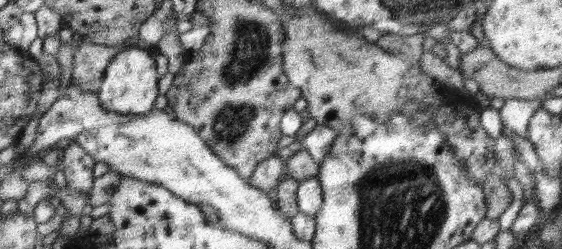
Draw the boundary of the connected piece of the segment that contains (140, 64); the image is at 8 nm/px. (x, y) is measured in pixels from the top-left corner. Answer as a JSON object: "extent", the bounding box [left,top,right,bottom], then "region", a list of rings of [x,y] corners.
{"extent":[98,42,159,114],"region":[[[129,42],[123,45],[123,49],[110,60],[110,64],[104,70],[104,76],[98,90],[98,100],[104,110],[117,111],[118,114],[146,114],[154,108],[158,94],[159,74],[156,72],[155,58],[146,50],[146,46]]]}

